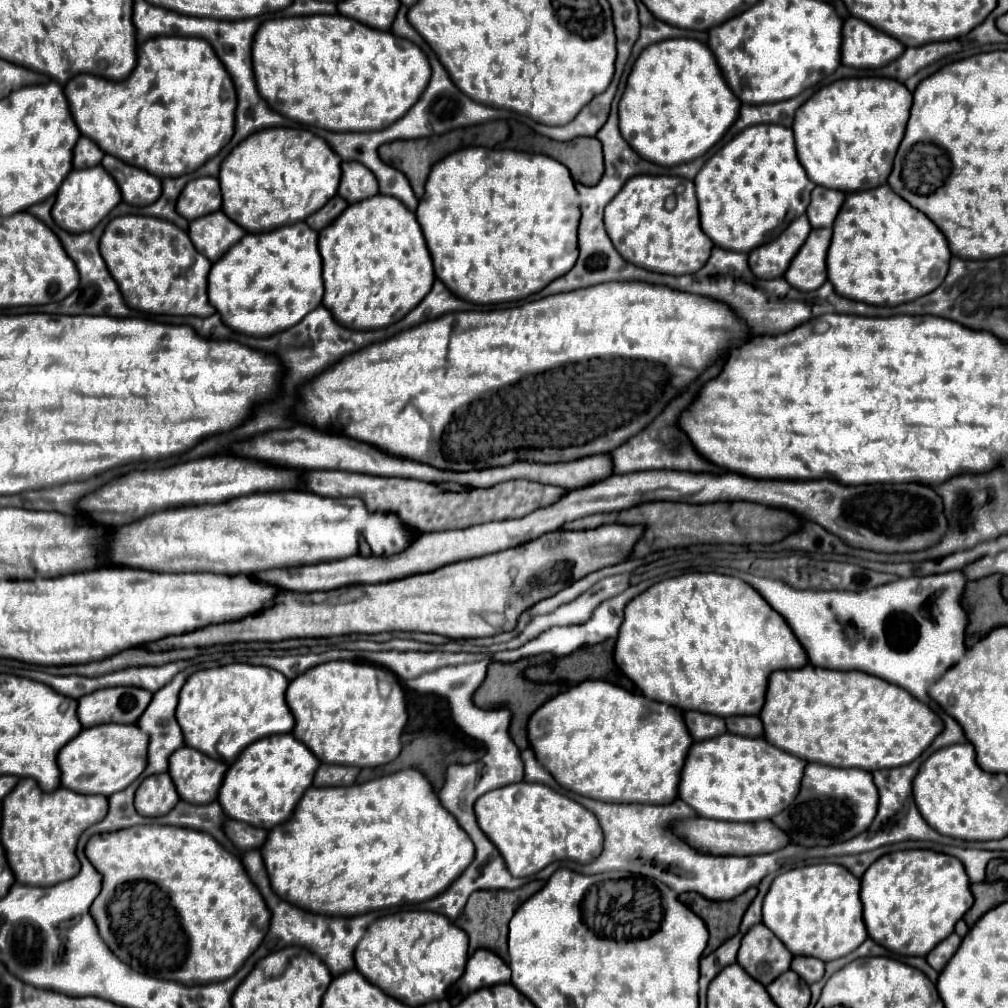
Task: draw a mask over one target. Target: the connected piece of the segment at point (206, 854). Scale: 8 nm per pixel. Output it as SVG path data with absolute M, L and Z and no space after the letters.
M134 825L92 835L84 853L102 875L102 891L90 907L90 915L108 949L134 971L184 985L224 981L244 965L268 933L270 911L256 885L246 877L242 861L208 833L170 825Z

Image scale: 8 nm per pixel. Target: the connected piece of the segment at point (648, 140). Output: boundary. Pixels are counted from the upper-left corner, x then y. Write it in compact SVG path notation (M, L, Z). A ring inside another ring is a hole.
M666 39L646 47L628 75L626 91L618 105L620 133L642 159L672 167L704 155L714 143L718 143L736 121L738 109L740 101L734 99L734 93L730 93L712 51L704 43L694 39Z

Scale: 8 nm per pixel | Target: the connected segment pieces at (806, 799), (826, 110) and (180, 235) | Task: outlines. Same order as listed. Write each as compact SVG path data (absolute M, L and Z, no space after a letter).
M808 763L794 803L770 821L788 833L792 845L828 847L864 833L874 821L876 809L878 789L872 781L872 773L864 769L836 769L820 763Z
M886 77L838 79L816 91L792 123L798 159L808 177L816 185L836 183L836 189L844 193L884 185L904 137L910 107L912 93L900 81Z
M142 215L116 217L104 229L100 255L130 309L152 315L210 317L216 313L206 295L212 263L194 249L190 237L174 223Z

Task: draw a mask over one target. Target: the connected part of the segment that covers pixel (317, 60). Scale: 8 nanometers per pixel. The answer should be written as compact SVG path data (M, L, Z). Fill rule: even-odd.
M306 15L306 17L286 17L286 19L264 21L254 35L252 67L254 67L258 93L270 105L272 111L276 111L276 113L280 113L288 119L306 123L306 125L318 125L318 127L328 129L328 131L374 131L374 129L384 129L386 125L392 125L394 121L398 121L398 117L402 117L402 113L406 113L406 109L410 109L410 105L414 105L414 101L418 101L418 97L422 95L422 89L426 89L426 85L430 81L430 63L426 61L426 55L422 53L422 49L418 45L414 45L408 39L394 37L390 31L370 29L370 27L366 27L366 25L362 25L354 19L340 17L340 15Z

